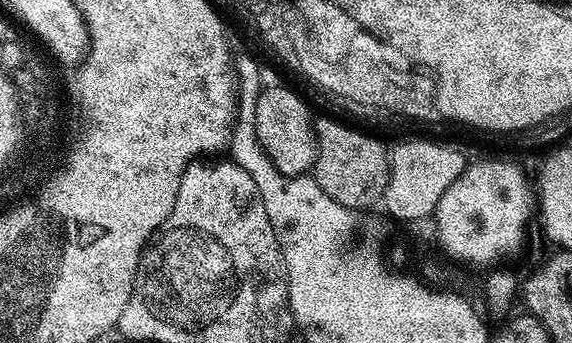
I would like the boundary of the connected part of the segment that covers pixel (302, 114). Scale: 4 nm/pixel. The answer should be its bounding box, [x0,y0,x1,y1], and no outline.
[255,86,317,175]

